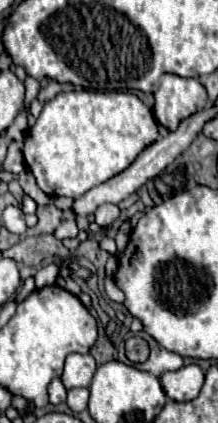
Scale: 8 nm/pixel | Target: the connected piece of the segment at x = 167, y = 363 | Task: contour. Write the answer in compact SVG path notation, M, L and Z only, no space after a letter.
M143 334L143 338L147 340L151 354L149 354L149 358L143 364L135 364L139 370L147 370L147 372L151 372L155 376L161 376L167 370L179 370L183 366L183 358L179 354L167 352L149 334Z

